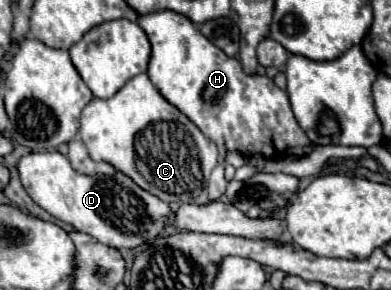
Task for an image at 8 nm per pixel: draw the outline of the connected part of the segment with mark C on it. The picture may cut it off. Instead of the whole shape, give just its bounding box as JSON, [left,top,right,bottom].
[79,74,219,202]

